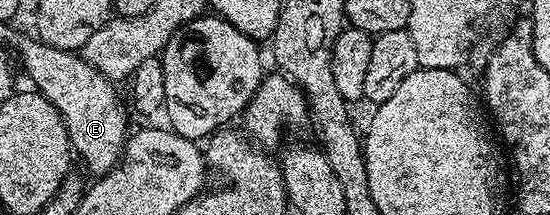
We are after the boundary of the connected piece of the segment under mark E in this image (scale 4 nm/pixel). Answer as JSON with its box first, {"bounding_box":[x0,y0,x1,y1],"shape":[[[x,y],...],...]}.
{"bounding_box":[16,36,130,177],"shape":[[[29,36],[17,38],[16,52],[20,55],[29,78],[36,83],[33,84],[35,91],[41,92],[56,107],[58,114],[62,114],[62,122],[68,131],[68,141],[72,144],[75,159],[79,163],[81,160],[85,170],[93,172],[93,177],[103,176],[120,160],[124,141],[130,135],[129,113],[126,108],[124,113],[124,108],[120,105],[117,85],[90,67],[76,52],[58,50],[54,46],[43,44],[39,38]]]}

